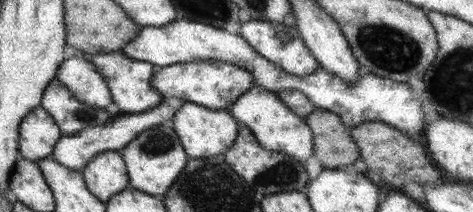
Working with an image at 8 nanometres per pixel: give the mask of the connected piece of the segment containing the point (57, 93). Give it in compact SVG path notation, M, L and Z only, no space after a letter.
M56 79L50 82L49 88L45 91L41 106L57 119L57 125L68 134L100 126L107 123L115 114L114 109L94 109L80 102L62 82Z

